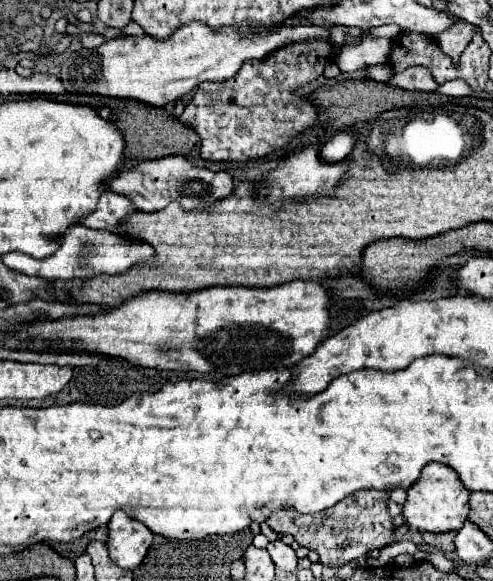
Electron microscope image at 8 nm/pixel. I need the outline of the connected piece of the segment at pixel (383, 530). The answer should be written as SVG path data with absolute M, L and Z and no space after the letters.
M359 491L343 501L339 501L331 509L323 509L317 513L299 513L295 509L275 511L267 525L275 533L289 533L301 547L307 547L319 553L323 565L345 565L371 549L381 549L387 543L393 543L393 519L387 513L387 491Z

